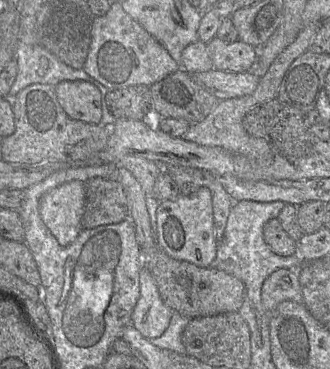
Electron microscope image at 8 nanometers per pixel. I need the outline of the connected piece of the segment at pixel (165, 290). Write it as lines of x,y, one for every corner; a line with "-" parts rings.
158,244
152,248
142,248
142,262
155,278
163,302
174,312
189,319
238,312
243,304
243,282
223,270
214,267
201,268
188,261
176,260

